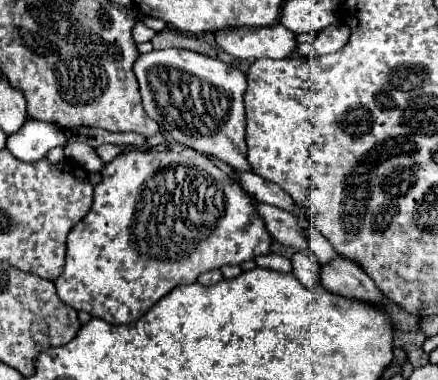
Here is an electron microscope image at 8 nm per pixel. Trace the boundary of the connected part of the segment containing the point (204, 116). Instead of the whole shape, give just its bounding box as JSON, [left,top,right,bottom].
[134,49,250,173]

